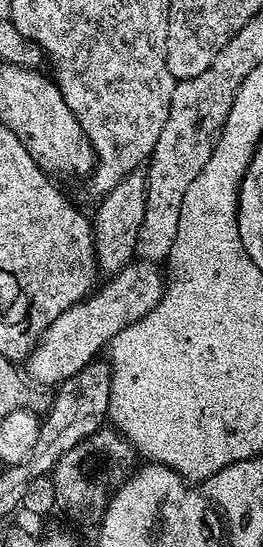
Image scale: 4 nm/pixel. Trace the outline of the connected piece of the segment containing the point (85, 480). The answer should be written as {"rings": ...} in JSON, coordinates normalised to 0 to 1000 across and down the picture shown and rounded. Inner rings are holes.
{"rings":[[[384,782],[319,801],[221,841],[190,867],[194,890],[213,898],[224,931],[304,954],[376,956],[430,903],[517,865],[525,823],[452,786]],[[198,878],[198,879],[194,879]]]}

